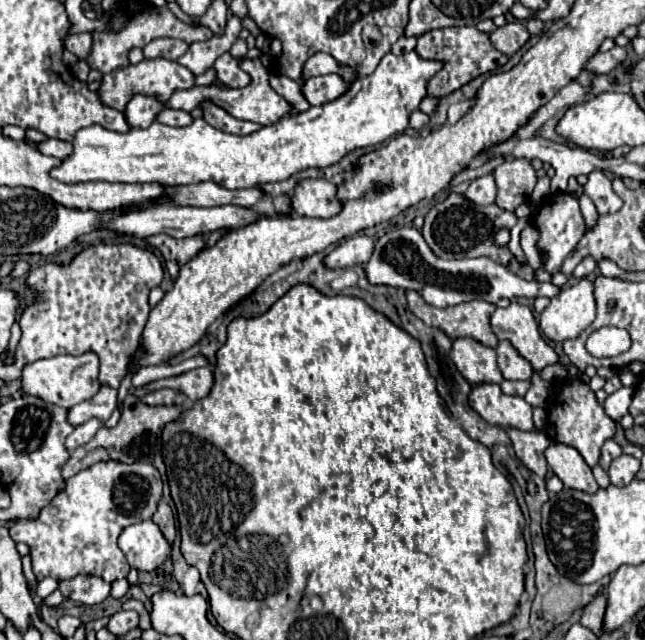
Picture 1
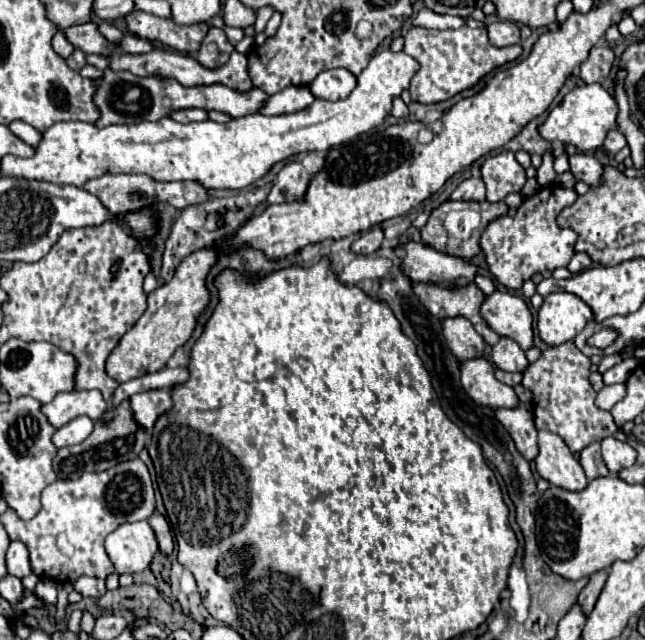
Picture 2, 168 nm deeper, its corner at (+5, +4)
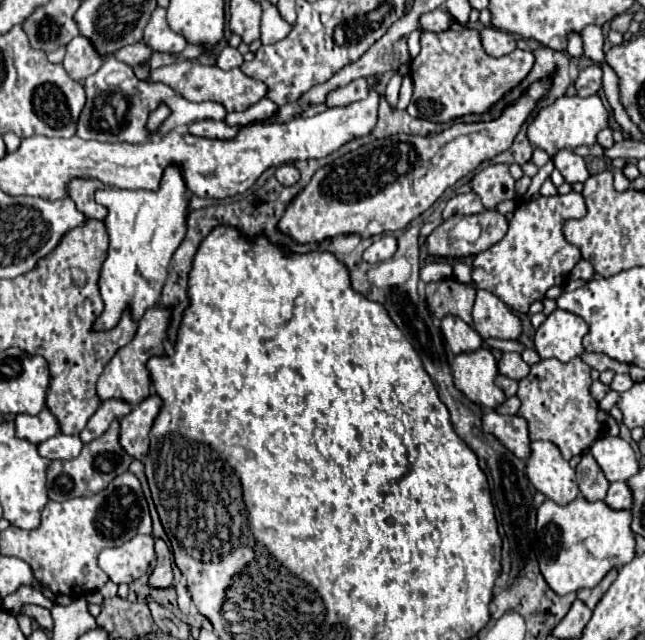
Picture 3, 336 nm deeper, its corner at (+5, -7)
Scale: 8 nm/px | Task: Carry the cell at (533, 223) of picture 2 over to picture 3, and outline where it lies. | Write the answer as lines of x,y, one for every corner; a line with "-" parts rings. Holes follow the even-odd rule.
571,191
569,195
555,195
555,197
539,197
533,201
521,201
513,213
513,219
509,221
509,231
507,235
495,243
493,247
489,247
487,251
475,255
473,259
473,283
479,289
491,291
493,295
497,295
507,307
511,307
513,311
521,311
527,313
529,305
533,301
539,301
545,291
553,285
563,285
569,279
569,271
575,267
575,263
581,259
581,253
575,245
571,245
565,237
563,237
563,223
567,219
579,219
587,213
585,203
583,203
583,195

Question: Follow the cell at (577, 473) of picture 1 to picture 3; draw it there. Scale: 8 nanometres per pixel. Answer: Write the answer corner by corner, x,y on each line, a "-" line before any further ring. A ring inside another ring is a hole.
533,441
531,443
531,457
527,459
527,477
537,491
541,491
547,499
553,499
557,505
567,505
579,495
575,471
563,459
557,445
553,445
551,441

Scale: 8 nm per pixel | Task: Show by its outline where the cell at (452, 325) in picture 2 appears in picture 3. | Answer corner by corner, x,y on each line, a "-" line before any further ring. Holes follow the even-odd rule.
447,315
441,321
441,331
443,331
445,341
447,341
449,349
453,351
453,355
473,353
483,347
481,335
475,329
471,329
467,323
463,323
459,317

